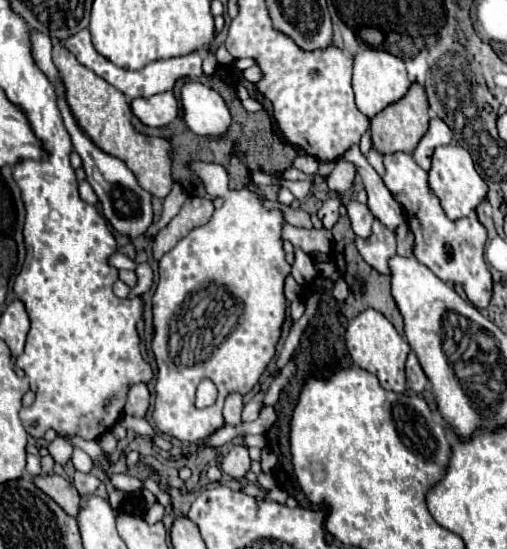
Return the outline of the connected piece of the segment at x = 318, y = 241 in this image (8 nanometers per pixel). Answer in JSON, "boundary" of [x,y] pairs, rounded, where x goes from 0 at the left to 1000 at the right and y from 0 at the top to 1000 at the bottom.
{"boundary":[[[560,406],[556,432],[576,439],[580,450],[600,454],[604,461],[651,461],[655,457],[655,424],[647,417],[592,417]]]}

